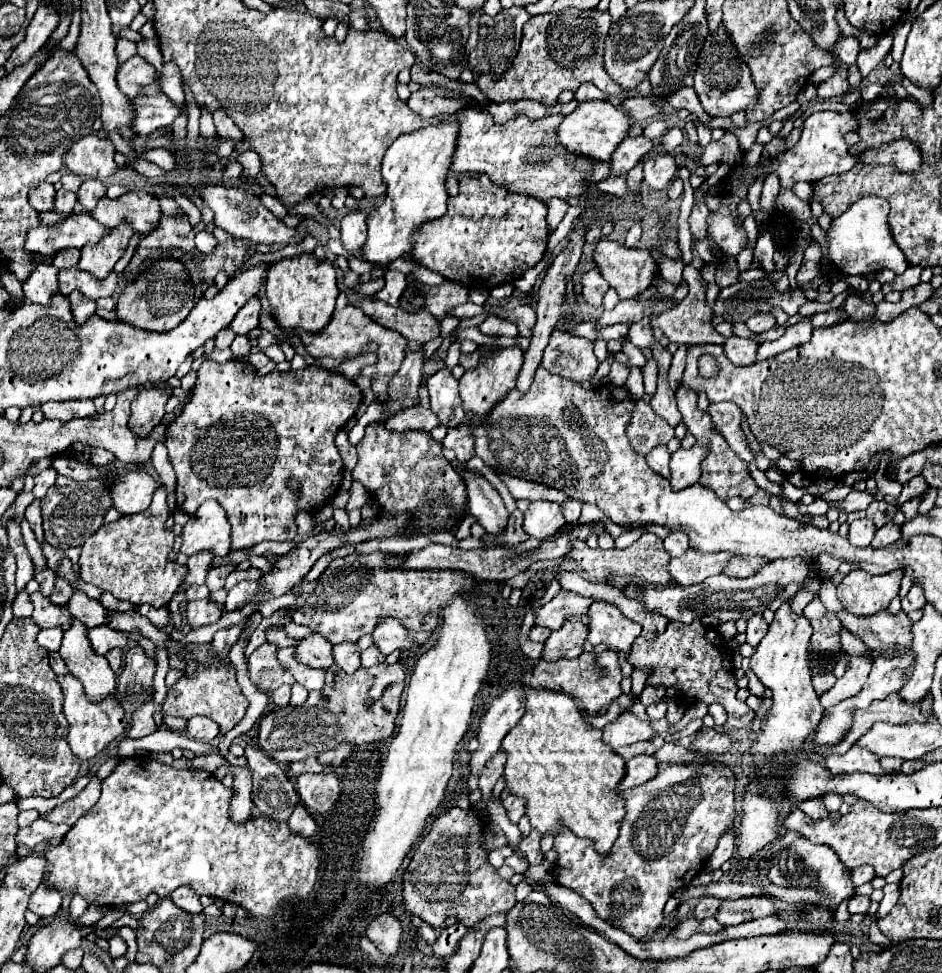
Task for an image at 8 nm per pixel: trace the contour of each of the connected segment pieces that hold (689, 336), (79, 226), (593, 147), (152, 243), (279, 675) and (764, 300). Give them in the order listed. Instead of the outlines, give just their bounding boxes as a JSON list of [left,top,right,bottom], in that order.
[[652,265,724,344],[26,215,110,255],[556,101,630,161],[124,195,194,275],[248,643,292,693],[714,279,806,321]]

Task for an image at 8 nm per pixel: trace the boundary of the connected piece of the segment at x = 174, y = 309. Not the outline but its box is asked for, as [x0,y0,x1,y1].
[116,257,196,331]

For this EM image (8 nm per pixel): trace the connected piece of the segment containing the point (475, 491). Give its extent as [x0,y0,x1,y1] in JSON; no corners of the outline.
[464,469,510,535]

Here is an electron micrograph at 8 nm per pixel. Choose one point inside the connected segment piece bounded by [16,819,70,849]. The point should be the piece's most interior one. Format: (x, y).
(41, 830)

